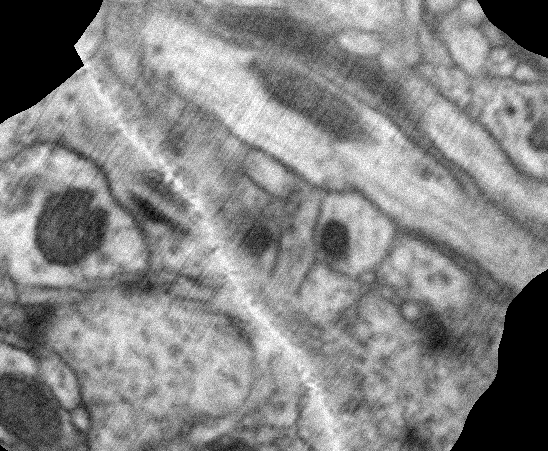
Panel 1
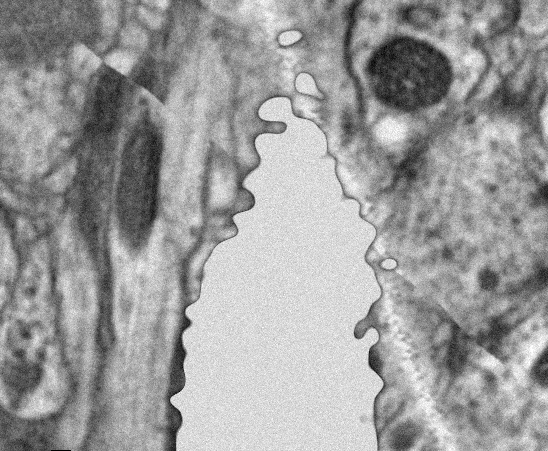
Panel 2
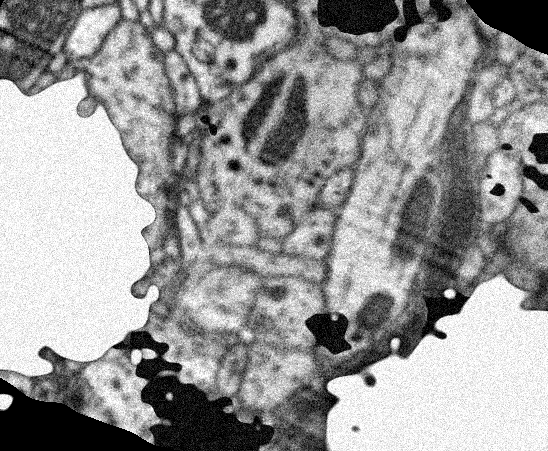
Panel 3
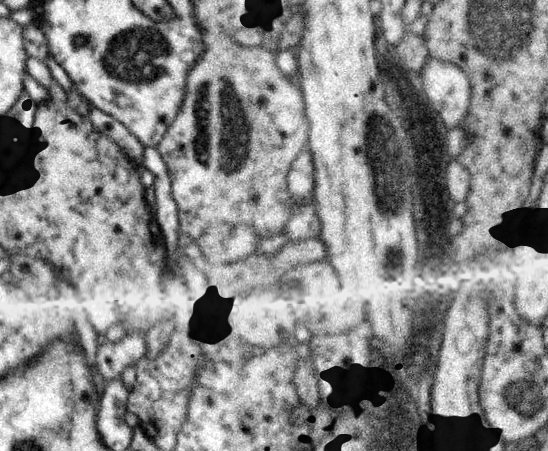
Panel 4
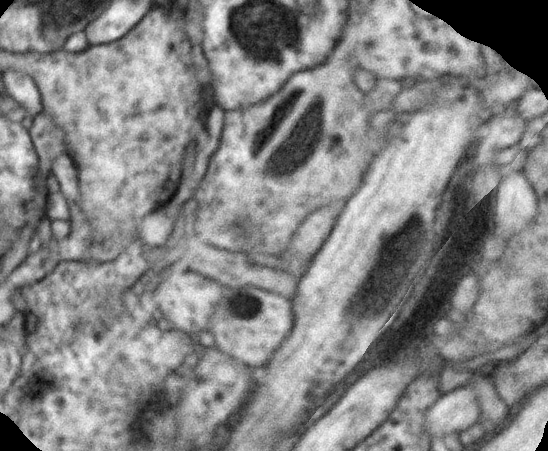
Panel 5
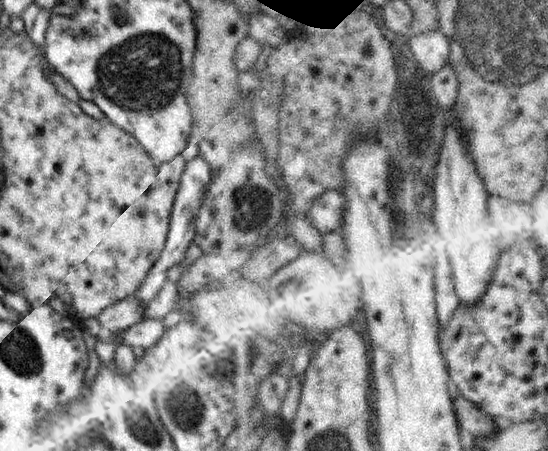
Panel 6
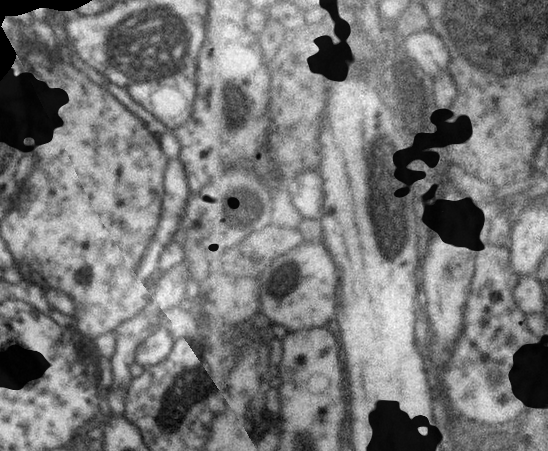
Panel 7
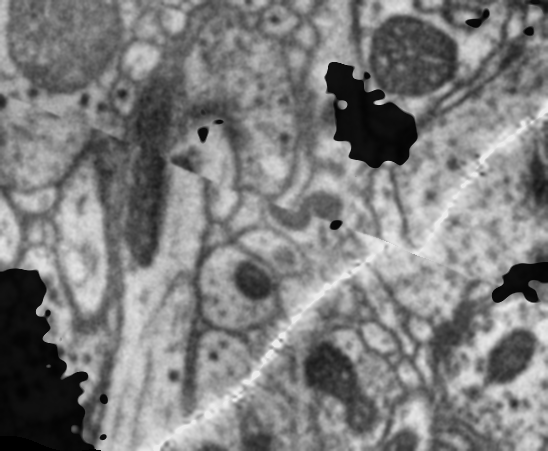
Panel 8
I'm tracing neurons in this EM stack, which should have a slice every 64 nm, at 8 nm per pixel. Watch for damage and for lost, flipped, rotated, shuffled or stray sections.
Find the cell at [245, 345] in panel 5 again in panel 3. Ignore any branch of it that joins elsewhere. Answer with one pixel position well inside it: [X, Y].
[298, 308]

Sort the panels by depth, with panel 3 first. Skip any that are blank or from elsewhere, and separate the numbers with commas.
3, 4, 5, 1, 2, 7, 8, 6

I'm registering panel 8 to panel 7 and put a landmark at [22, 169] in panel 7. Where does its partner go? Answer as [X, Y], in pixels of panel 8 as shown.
[540, 168]

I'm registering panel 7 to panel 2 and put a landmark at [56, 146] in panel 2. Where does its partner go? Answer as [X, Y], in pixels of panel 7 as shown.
[468, 149]

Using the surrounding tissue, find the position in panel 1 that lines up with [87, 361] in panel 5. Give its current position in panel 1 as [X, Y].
[387, 395]

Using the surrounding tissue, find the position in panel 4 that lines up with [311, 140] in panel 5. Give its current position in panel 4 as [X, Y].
[243, 117]

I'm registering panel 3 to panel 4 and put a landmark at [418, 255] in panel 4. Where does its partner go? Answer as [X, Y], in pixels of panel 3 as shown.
[401, 316]

